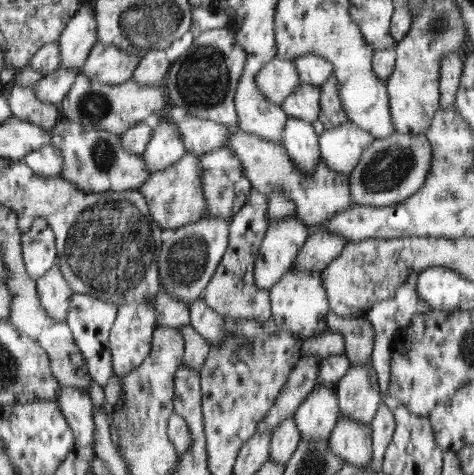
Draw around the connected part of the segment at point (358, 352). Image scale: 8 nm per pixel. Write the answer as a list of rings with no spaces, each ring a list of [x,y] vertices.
[[[330,310],[327,313],[327,323],[329,331],[338,334],[351,366],[371,366],[375,331],[367,317],[342,318]]]

